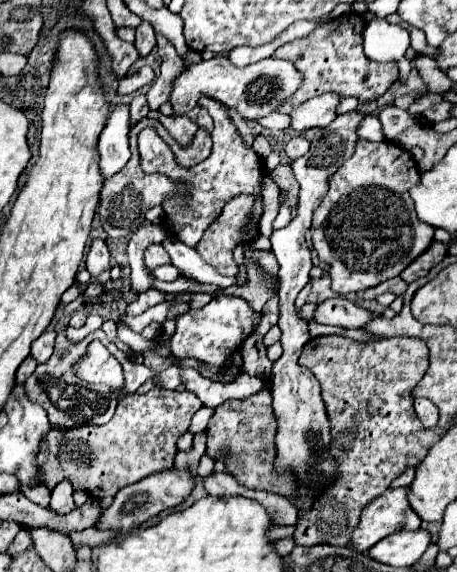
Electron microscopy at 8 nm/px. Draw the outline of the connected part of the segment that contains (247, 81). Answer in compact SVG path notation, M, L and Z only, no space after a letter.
M213 56L211 60L191 64L185 66L185 70L181 70L181 74L173 80L169 104L173 106L175 114L187 114L197 106L197 100L201 96L207 96L221 102L227 108L235 108L245 120L257 120L275 112L279 102L283 102L283 98L287 98L291 92L299 88L301 80L303 76L299 76L299 70L295 70L295 66L291 66L291 62L287 60L265 58L245 68L237 68L227 58Z

